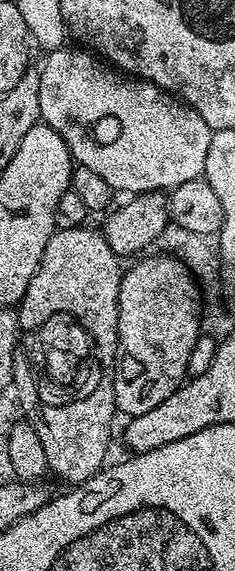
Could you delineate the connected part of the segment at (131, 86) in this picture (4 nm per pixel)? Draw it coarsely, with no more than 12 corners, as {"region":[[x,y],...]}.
{"region":[[49,50],[40,111],[122,195],[206,171],[211,130],[151,81]]}

